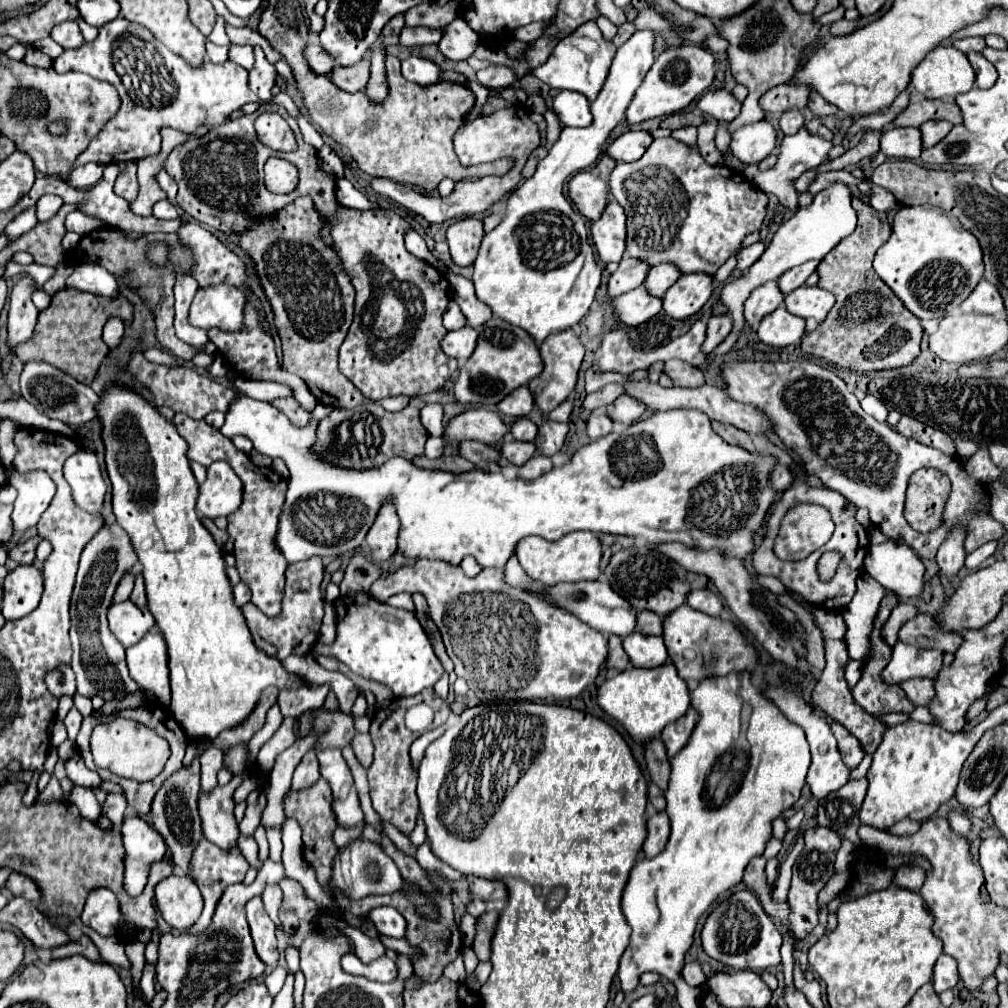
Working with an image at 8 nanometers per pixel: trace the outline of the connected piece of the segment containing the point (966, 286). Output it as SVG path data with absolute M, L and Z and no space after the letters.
M900 207L892 221L890 239L876 251L874 269L880 279L900 297L900 301L910 309L918 319L942 319L952 309L960 307L960 303L974 291L984 273L982 249L978 239L962 229L956 217L948 217L944 211L936 207Z

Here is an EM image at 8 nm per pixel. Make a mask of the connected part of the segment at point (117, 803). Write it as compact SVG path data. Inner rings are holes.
M108 793L106 801L102 803L102 815L108 817L114 827L118 829L124 819L124 809L126 809L126 797L120 793Z

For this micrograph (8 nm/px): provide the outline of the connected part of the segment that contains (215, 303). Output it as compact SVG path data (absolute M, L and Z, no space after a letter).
M230 285L198 289L190 305L190 323L202 329L220 327L224 331L242 329L244 295Z

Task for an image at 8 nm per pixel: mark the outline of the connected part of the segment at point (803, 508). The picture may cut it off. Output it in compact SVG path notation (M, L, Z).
M798 505L782 519L774 551L782 561L798 561L820 549L834 531L829 511L820 505Z

